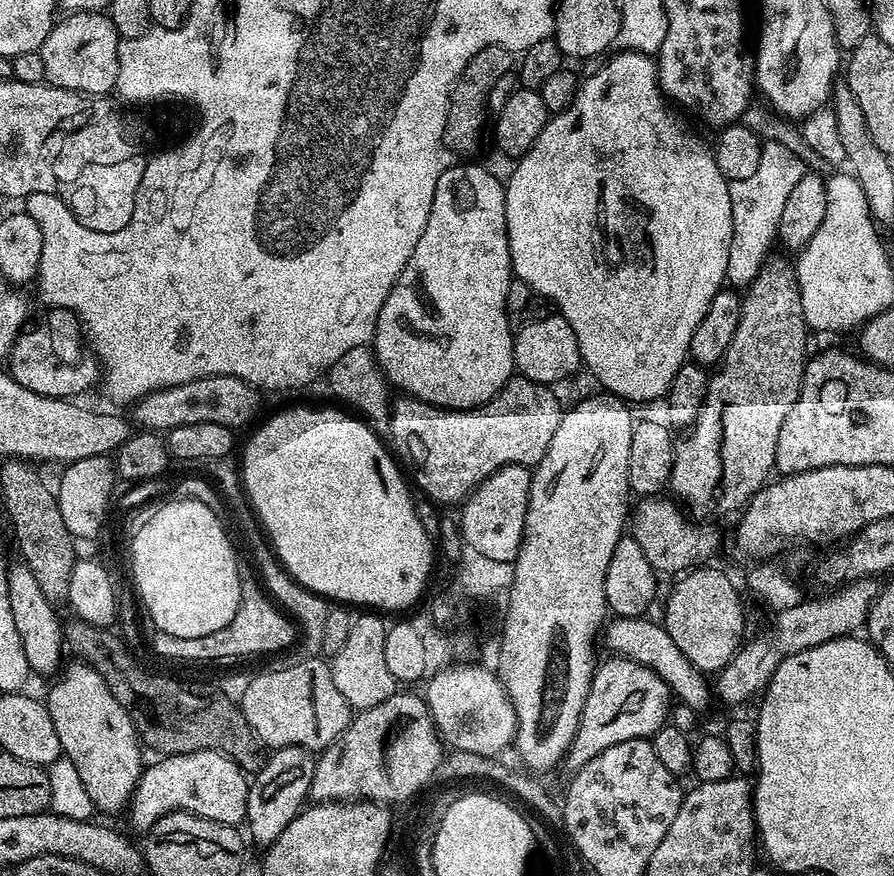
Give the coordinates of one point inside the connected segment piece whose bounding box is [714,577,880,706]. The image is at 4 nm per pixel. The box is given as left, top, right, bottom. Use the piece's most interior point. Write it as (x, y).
(808, 623)

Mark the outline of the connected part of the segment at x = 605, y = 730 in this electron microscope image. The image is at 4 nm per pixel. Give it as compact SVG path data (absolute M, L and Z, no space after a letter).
M612 656L605 664L604 661L597 663L592 674L586 706L582 706L582 718L568 748L566 764L572 770L586 766L590 758L618 742L652 737L669 720L670 693L666 682L652 668L627 660L625 656Z

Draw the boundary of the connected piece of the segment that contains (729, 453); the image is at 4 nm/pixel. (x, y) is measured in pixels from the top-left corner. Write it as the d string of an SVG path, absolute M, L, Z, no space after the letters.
M772 256L764 261L760 272L743 293L738 330L734 330L734 338L730 338L726 354L711 373L704 404L695 424L685 435L689 436L676 445L670 492L673 492L671 495L677 501L685 500L694 511L701 512L704 518L724 516L735 508L743 509L769 483L776 466L778 430L782 430L786 414L790 414L794 402L800 396L804 366L810 356L808 336L810 329L802 314L802 300L793 261Z

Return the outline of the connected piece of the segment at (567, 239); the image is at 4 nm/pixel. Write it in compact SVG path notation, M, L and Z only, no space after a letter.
M620 50L616 54L613 60L606 61L593 76L588 76L585 80L583 77L568 109L555 113L542 134L538 134L534 146L530 146L527 154L515 161L516 169L509 174L508 180L506 176L504 205L513 277L526 282L526 286L537 297L545 296L556 303L555 311L564 316L577 339L583 367L588 367L589 374L604 387L601 389L613 397L636 405L656 400L659 396L660 399L667 397L670 382L674 382L674 374L678 374L678 370L689 359L690 338L694 338L694 330L698 330L698 322L702 322L706 306L710 306L714 294L725 287L731 242L731 202L729 181L722 178L722 170L718 170L712 148L704 145L684 125L683 118L679 116L681 113L660 89L655 59L641 51Z

